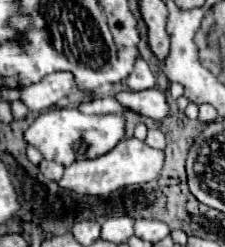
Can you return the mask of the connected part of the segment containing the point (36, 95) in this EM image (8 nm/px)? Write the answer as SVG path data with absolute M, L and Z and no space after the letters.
M52 73L40 83L34 83L26 89L20 89L20 101L32 111L50 109L56 101L76 93L76 83L72 73Z

